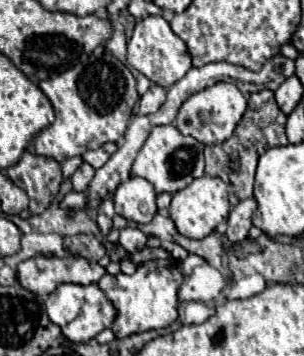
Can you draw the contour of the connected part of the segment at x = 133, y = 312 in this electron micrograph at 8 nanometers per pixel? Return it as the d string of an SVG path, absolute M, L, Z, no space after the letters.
M157 260L157 262L153 262L153 266L151 266L151 262L139 264L135 274L131 274L131 276L123 274L123 272L119 272L117 276L105 274L99 280L99 288L107 294L107 298L117 308L117 318L111 326L115 336L125 338L131 334L157 330L157 328L165 328L165 326L173 324L179 316L177 314L177 290L181 286L181 282L183 282L183 272L181 272L179 264L175 264L171 260Z

